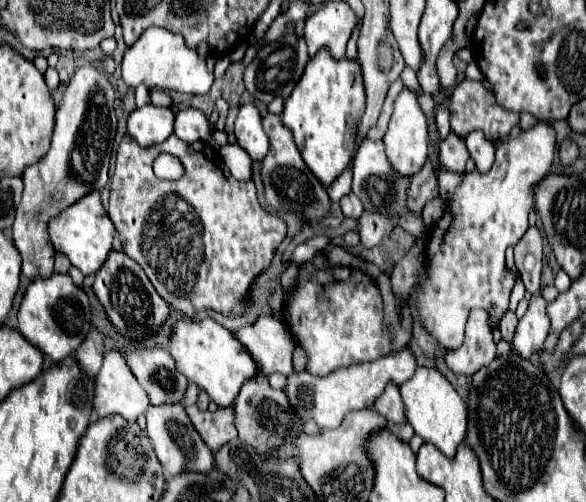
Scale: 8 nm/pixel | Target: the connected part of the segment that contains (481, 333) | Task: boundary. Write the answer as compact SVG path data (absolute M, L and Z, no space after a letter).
M475 309L467 323L465 343L459 349L451 351L445 361L451 371L459 375L473 375L495 359L495 351L497 347L493 339L493 329L487 319L487 311Z

